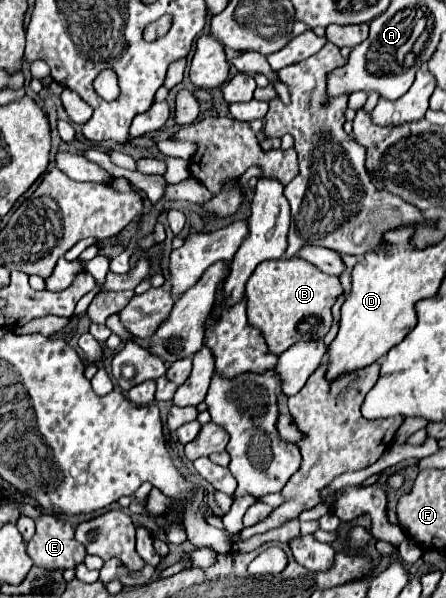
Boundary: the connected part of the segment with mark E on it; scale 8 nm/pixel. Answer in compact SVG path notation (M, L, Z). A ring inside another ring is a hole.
M41 514L35 518L37 532L27 544L29 558L43 568L75 568L85 560L87 550L77 544L75 528L61 516Z

